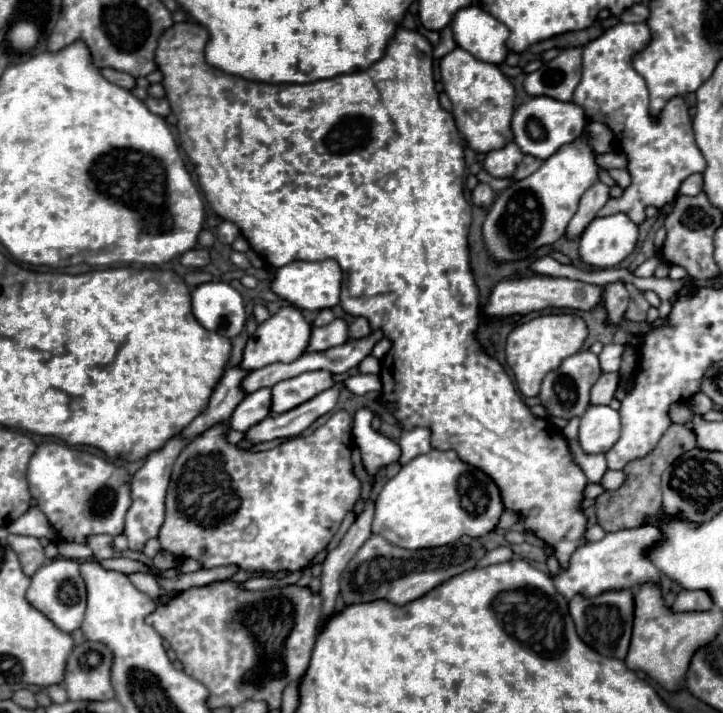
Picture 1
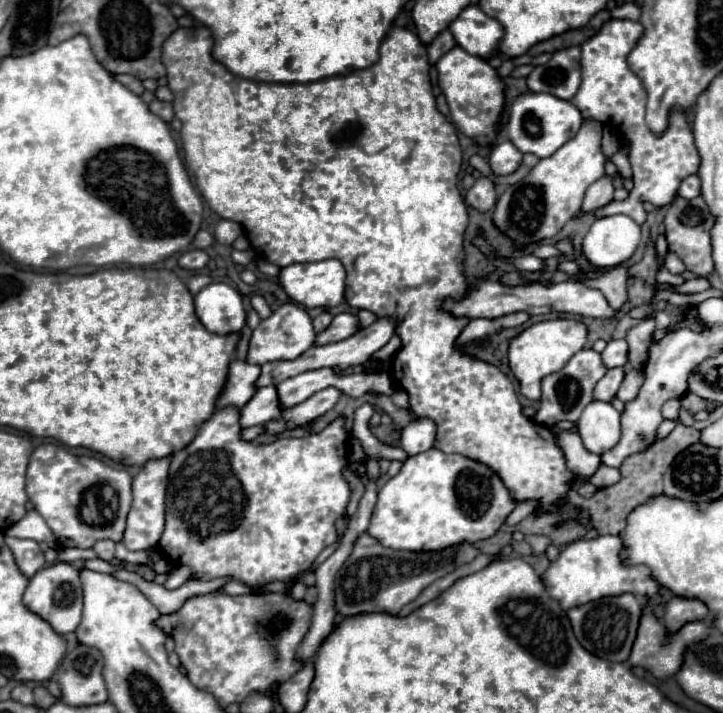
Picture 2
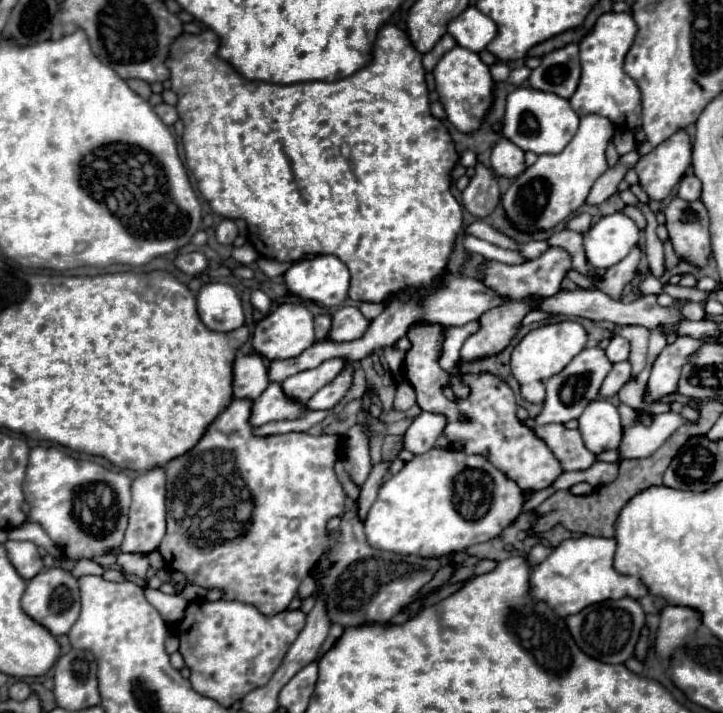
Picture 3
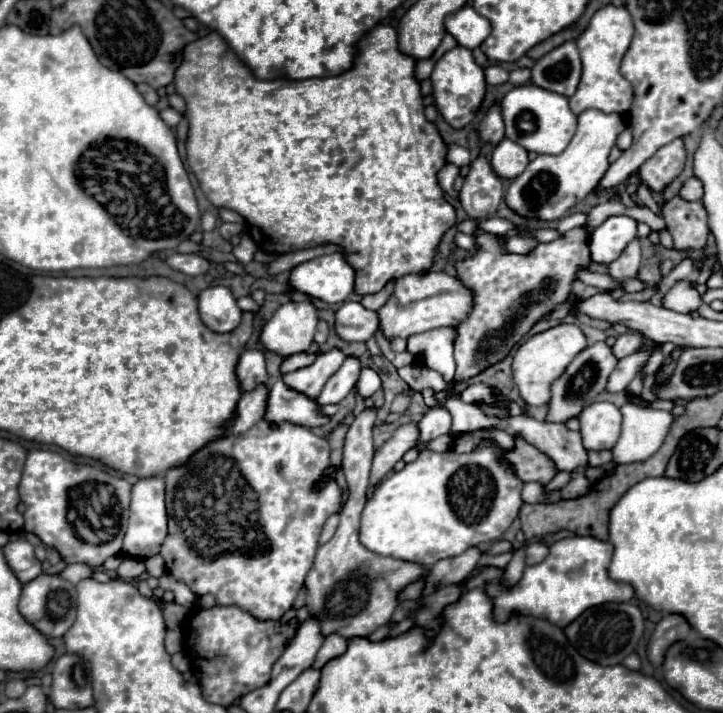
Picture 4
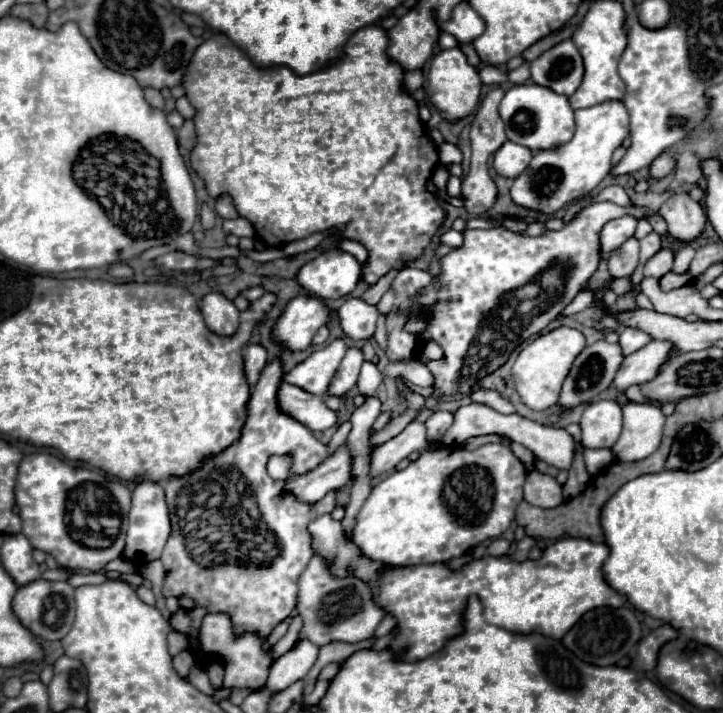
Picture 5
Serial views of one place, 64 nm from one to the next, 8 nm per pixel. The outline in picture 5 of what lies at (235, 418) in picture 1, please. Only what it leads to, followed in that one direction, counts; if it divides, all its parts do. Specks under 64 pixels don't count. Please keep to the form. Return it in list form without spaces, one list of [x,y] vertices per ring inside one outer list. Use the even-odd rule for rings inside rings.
[[[280,382],[276,392],[276,406],[282,414],[292,416],[310,430],[326,430],[338,422],[336,412],[326,408],[322,398],[308,394],[288,382]]]

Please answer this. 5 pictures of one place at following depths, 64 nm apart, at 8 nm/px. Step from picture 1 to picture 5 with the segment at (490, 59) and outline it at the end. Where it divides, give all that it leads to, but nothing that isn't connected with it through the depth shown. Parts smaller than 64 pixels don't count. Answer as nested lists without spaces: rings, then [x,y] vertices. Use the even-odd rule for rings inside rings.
[[[460,2],[454,10],[450,20],[440,22],[440,30],[452,34],[460,44],[472,44],[478,36],[484,34],[486,24],[482,18],[472,10],[468,2]]]

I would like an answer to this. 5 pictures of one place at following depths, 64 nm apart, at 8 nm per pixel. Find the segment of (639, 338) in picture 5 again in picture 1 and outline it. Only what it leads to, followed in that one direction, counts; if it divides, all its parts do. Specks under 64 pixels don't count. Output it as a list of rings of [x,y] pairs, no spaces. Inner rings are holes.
[[[606,344],[598,356],[602,372],[618,372],[622,352],[624,352],[622,344]]]

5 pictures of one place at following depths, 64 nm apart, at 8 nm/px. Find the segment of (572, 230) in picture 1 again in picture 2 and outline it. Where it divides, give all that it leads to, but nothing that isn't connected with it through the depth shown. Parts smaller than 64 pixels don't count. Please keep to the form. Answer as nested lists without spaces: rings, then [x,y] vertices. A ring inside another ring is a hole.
[[[602,176],[598,182],[594,182],[588,190],[586,190],[586,196],[584,196],[584,202],[582,202],[582,214],[592,214],[594,210],[602,208],[604,204],[608,204],[612,200],[612,194],[614,194],[614,186],[612,186],[612,178],[610,176]]]

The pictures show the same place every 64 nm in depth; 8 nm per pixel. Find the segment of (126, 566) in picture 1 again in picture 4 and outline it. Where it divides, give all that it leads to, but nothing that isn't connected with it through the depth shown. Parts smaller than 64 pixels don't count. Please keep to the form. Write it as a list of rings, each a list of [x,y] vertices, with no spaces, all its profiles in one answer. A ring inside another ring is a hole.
[[[70,564],[66,566],[62,572],[62,578],[69,582],[80,582],[82,578],[90,578],[94,574],[94,568],[90,568],[88,564]]]

